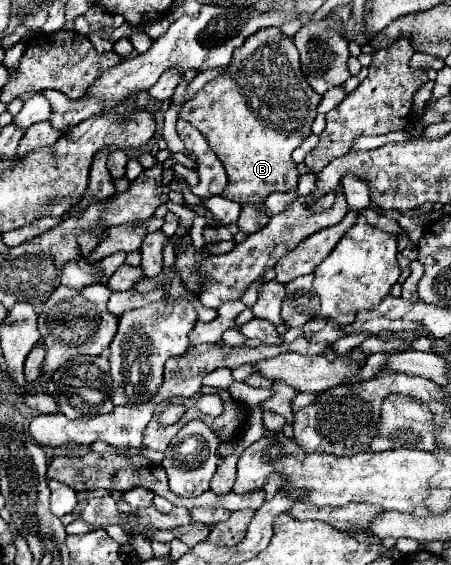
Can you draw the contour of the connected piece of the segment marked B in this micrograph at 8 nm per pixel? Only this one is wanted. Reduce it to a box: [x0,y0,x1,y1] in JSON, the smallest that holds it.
[180,28,320,210]

